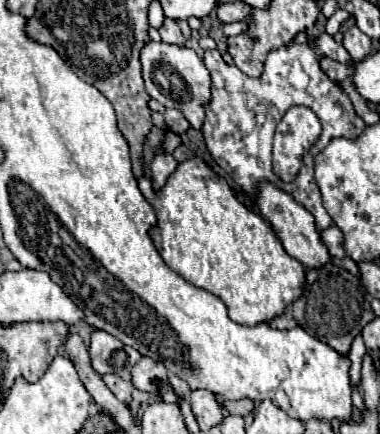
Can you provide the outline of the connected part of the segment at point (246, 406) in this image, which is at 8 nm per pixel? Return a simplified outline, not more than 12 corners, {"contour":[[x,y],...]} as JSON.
{"contour":[[251,399],[227,401],[225,409],[235,415],[253,411]]}

